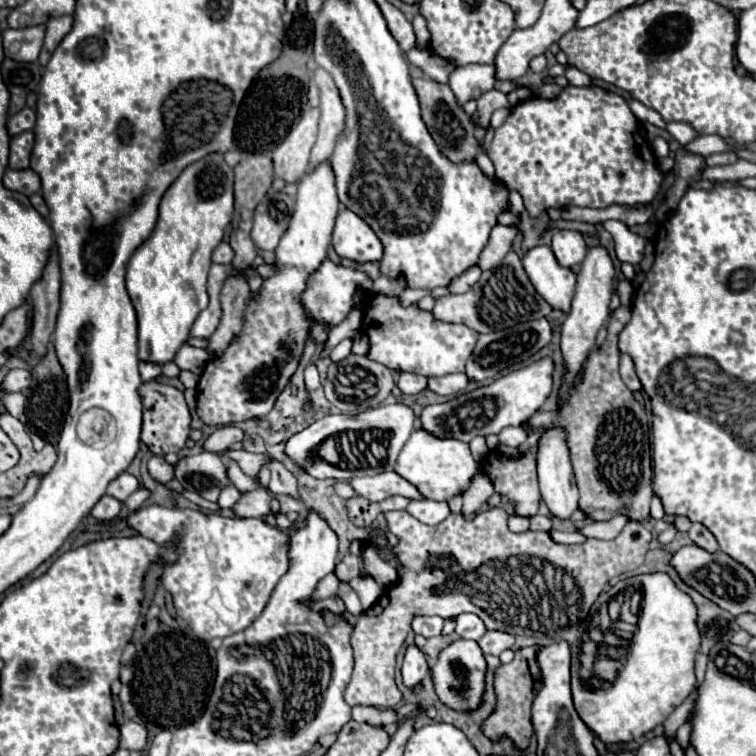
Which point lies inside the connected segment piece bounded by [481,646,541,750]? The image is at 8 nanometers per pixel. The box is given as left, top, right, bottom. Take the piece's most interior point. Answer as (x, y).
(514, 684)

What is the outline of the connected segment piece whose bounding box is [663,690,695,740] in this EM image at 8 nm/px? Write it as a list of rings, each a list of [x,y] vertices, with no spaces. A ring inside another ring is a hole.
[[[693,690],[693,692],[687,696],[687,700],[663,722],[667,740],[671,740],[671,738],[675,736],[675,732],[677,732],[677,728],[687,720],[687,716],[689,716],[689,712],[691,712],[691,702],[695,702],[695,690]]]

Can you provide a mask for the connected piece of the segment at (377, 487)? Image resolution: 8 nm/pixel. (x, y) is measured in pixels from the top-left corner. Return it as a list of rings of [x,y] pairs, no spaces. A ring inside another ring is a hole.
[[[383,472],[377,476],[363,476],[363,478],[353,478],[351,480],[353,490],[371,500],[371,502],[383,502],[391,496],[405,496],[405,498],[423,498],[419,490],[401,478],[397,472]]]

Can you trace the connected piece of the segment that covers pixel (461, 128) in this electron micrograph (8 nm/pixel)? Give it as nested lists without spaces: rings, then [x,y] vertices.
[[[415,78],[413,80],[413,86],[415,86],[415,92],[419,96],[419,102],[421,102],[421,116],[423,116],[423,122],[429,130],[429,134],[433,136],[435,144],[439,146],[441,154],[459,164],[459,162],[475,162],[477,154],[479,154],[479,142],[475,138],[475,128],[469,120],[469,116],[463,112],[463,108],[455,102],[455,96],[451,92],[451,88],[447,84],[439,84],[431,78]]]

